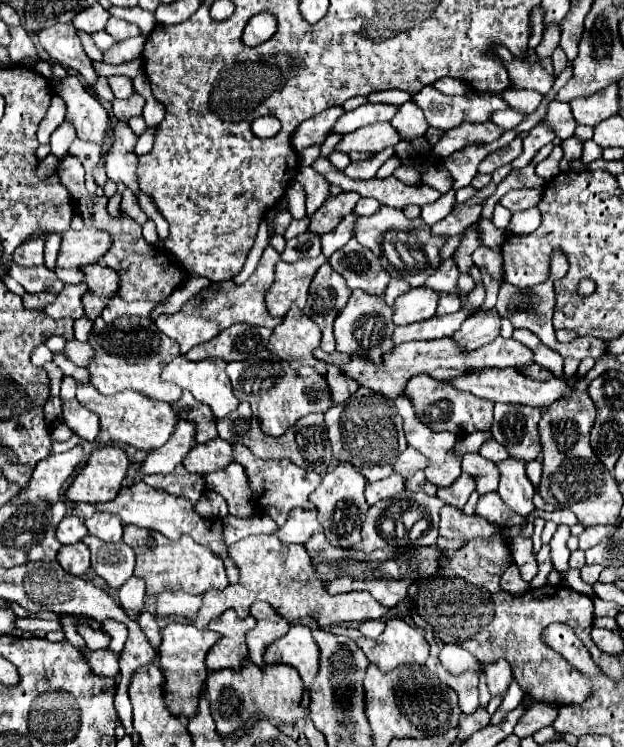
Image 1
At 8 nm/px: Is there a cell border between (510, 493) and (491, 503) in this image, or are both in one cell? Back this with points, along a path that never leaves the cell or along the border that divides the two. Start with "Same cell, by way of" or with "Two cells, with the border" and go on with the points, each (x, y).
Two cells, with the border (497, 492), (501, 496), (501, 499), (505, 501), (505, 503), (509, 505), (509, 507), (513, 509), (513, 511), (516, 514), (522, 515), (523, 519)

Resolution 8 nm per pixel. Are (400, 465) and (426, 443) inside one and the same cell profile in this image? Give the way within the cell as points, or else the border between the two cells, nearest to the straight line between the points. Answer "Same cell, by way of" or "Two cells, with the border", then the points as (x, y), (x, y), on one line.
Two cells, with the border (408, 446), (418, 449), (429, 459), (430, 467), (427, 470), (427, 476), (433, 483), (438, 485), (438, 488)

